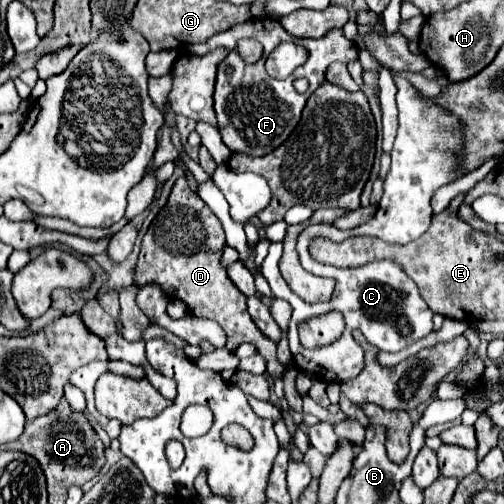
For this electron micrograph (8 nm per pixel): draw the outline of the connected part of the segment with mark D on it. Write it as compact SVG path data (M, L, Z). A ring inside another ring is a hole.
M185 177L177 179L161 217L163 219L153 219L147 235L143 237L135 267L135 285L145 287L149 283L157 283L169 299L183 301L191 315L217 321L227 333L227 349L231 353L235 353L241 343L255 343L259 353L267 359L267 371L273 377L283 375L285 367L279 365L275 357L277 343L265 337L253 323L251 315L247 313L247 297L233 285L227 269L221 265L225 245L221 221L195 193L191 193Z

